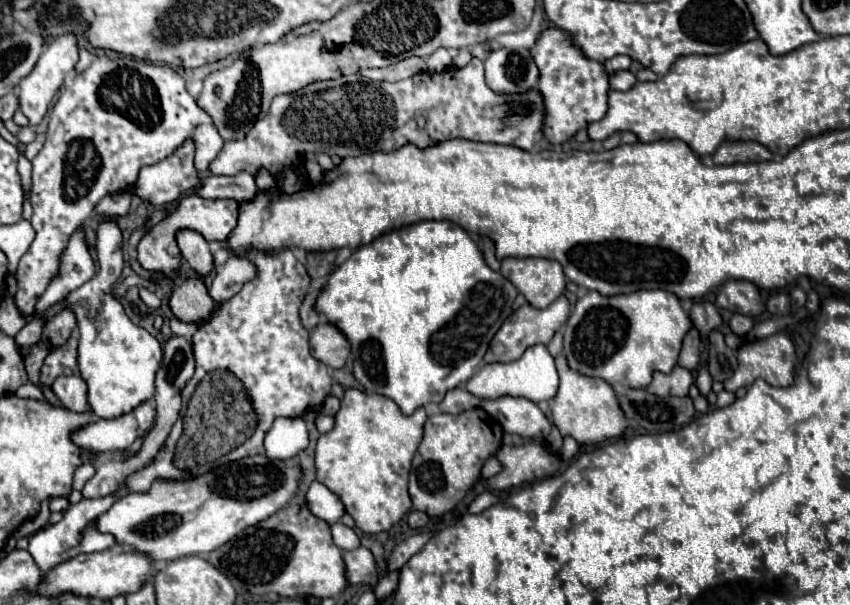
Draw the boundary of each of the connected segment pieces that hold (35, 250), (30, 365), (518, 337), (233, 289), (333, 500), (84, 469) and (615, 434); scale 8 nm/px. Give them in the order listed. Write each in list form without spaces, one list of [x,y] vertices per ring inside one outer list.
[[[95,58],[93,64],[73,78],[73,84],[63,90],[61,98],[57,100],[49,128],[47,140],[43,150],[33,158],[33,190],[31,190],[31,206],[33,218],[31,226],[35,230],[35,240],[31,242],[29,250],[23,254],[17,270],[17,308],[23,314],[31,314],[39,296],[45,292],[49,282],[59,274],[61,254],[73,236],[73,232],[93,214],[95,206],[101,198],[131,190],[137,182],[137,174],[143,166],[157,164],[171,154],[185,142],[195,142],[195,168],[199,172],[207,172],[209,162],[219,154],[223,146],[223,138],[219,136],[213,120],[207,112],[197,106],[197,100],[187,92],[185,78],[179,76],[169,66],[155,66],[145,64],[135,58]]]
[[[39,342],[39,344],[31,346],[29,352],[27,352],[27,356],[25,356],[25,368],[27,368],[27,374],[29,374],[29,380],[31,380],[35,386],[41,386],[41,384],[37,382],[37,378],[39,378],[41,362],[45,360],[47,352],[49,352],[49,348],[47,348],[43,342]]]
[[[559,296],[545,310],[535,310],[529,304],[521,306],[519,310],[513,312],[511,322],[503,324],[499,328],[499,332],[495,334],[495,340],[505,346],[505,354],[503,356],[493,356],[493,352],[487,352],[485,362],[511,362],[511,360],[517,360],[523,354],[523,350],[527,350],[533,344],[539,344],[539,342],[549,344],[549,340],[555,336],[557,330],[561,330],[561,326],[567,322],[567,318],[569,318],[569,300],[565,296]]]
[[[231,256],[225,262],[225,268],[217,272],[217,276],[213,278],[211,286],[209,286],[209,294],[215,302],[225,302],[229,300],[233,294],[237,294],[237,290],[241,290],[241,286],[245,282],[249,282],[249,278],[253,278],[255,270],[253,270],[253,262],[249,258],[237,258]]]
[[[319,480],[311,482],[311,486],[309,486],[307,494],[305,494],[305,500],[307,500],[309,510],[317,518],[325,520],[327,524],[337,522],[343,516],[343,512],[345,512],[343,510],[343,502],[325,484],[321,484]]]
[[[89,462],[81,464],[81,466],[75,470],[75,476],[73,476],[73,488],[75,488],[75,490],[81,490],[81,486],[83,486],[93,474],[95,474],[95,468],[93,468]]]
[[[559,354],[555,362],[557,362],[561,384],[559,384],[557,396],[549,404],[553,412],[553,424],[559,428],[561,436],[571,436],[579,444],[585,444],[585,446],[619,438],[627,430],[629,422],[619,406],[615,390],[601,378],[585,378],[583,374],[569,370],[563,354]]]

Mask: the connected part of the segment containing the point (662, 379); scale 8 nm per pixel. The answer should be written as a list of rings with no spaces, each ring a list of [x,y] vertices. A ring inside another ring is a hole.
[[[675,366],[671,374],[653,374],[653,382],[647,386],[647,390],[657,396],[687,396],[691,384],[691,372],[683,366]]]

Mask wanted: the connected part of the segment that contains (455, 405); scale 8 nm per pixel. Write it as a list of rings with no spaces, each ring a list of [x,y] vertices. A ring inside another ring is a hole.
[[[457,386],[453,390],[449,390],[443,398],[443,402],[439,404],[439,410],[441,412],[447,412],[447,414],[461,414],[465,410],[471,410],[471,408],[477,408],[481,404],[479,398],[475,398],[473,394],[469,394],[463,386]]]

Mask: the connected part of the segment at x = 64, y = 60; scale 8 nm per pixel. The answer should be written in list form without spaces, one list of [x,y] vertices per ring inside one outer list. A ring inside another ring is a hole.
[[[67,34],[67,36],[61,36],[57,38],[55,42],[51,42],[49,46],[43,48],[41,52],[41,58],[37,60],[35,68],[31,70],[29,76],[25,76],[21,82],[19,82],[19,88],[17,88],[17,98],[19,98],[19,110],[29,118],[29,124],[31,126],[37,126],[43,116],[47,114],[47,108],[53,100],[53,96],[57,94],[57,90],[61,88],[65,76],[73,70],[75,62],[79,58],[79,48],[77,48],[77,40],[73,34]]]

